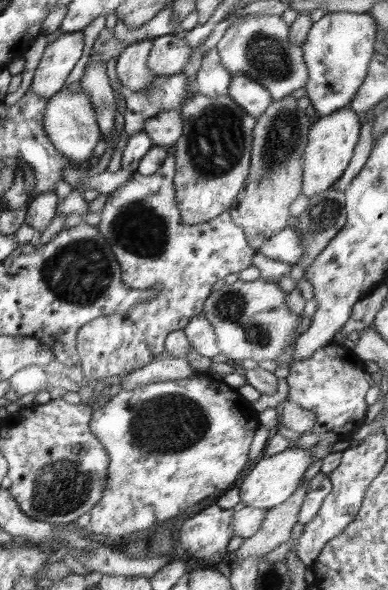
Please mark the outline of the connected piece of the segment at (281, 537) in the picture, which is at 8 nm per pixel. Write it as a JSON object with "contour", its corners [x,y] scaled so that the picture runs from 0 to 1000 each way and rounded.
{"contour":[[[778,817],[747,844],[686,866],[670,898],[655,908],[631,912],[608,932],[611,947],[601,958],[644,941],[665,944],[670,953],[683,939],[747,915],[753,897],[768,886],[773,859],[789,844],[791,819]]]}

